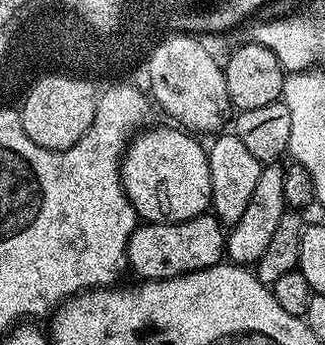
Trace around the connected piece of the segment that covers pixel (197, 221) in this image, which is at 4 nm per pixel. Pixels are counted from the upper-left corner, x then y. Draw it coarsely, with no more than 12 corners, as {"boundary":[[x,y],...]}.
{"boundary":[[213,214],[143,222],[126,262],[139,280],[171,279],[223,262]]}

